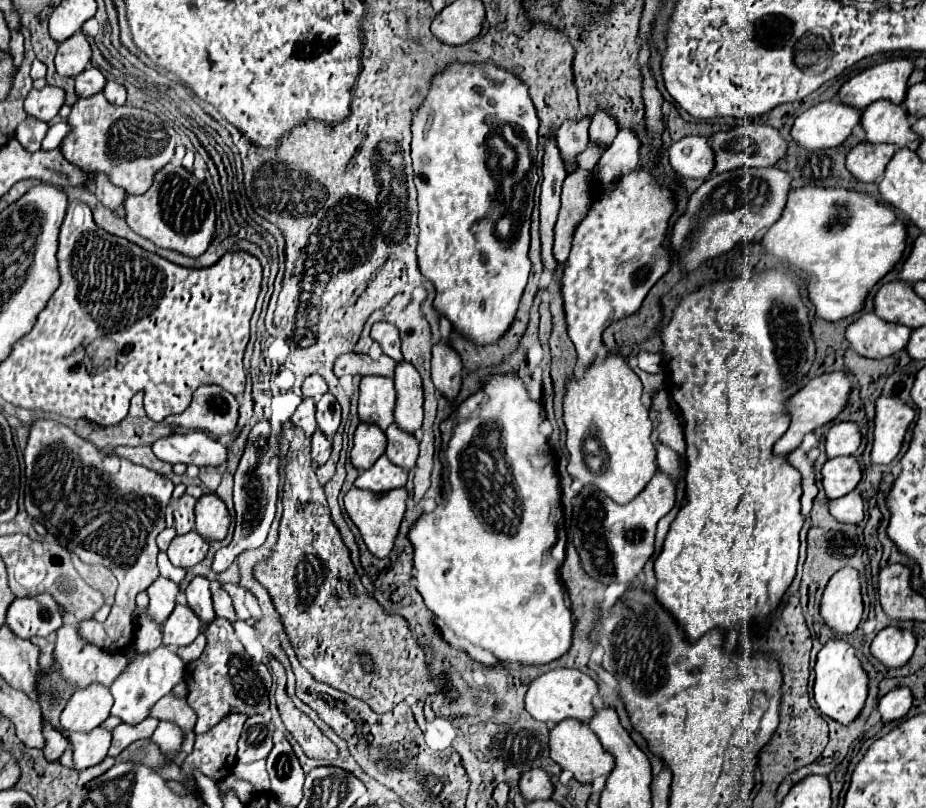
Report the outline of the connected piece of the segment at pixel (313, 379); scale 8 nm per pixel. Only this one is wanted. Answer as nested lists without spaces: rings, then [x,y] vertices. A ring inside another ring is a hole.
[[[320,374],[308,376],[304,380],[304,384],[302,384],[302,394],[310,396],[314,400],[318,400],[320,396],[324,396],[324,392],[328,392],[328,386],[326,386],[326,382],[324,382],[324,378]]]

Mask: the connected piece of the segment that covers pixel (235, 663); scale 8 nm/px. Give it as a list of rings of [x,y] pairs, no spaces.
[[[216,618],[206,628],[206,648],[196,662],[189,663],[185,671],[188,684],[187,701],[197,714],[193,729],[195,734],[204,734],[224,718],[224,714],[264,714],[268,710],[268,694],[272,686],[272,676],[264,664],[256,664],[244,650],[242,642],[236,638],[232,624],[224,618]]]

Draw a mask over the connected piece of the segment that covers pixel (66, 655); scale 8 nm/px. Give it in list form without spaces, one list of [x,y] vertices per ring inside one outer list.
[[[64,624],[62,628],[58,628],[58,638],[56,638],[56,648],[54,648],[54,658],[60,666],[62,676],[68,682],[74,682],[78,688],[86,688],[92,682],[100,682],[104,686],[110,686],[118,674],[126,668],[126,658],[124,655],[104,654],[98,646],[88,646],[88,642],[84,642],[80,638],[78,632],[78,624]]]

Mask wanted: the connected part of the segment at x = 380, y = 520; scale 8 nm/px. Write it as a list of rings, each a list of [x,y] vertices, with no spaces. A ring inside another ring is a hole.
[[[352,488],[346,496],[344,496],[344,506],[346,512],[350,516],[350,520],[356,524],[356,528],[362,534],[362,540],[366,544],[366,548],[376,556],[376,558],[386,558],[394,546],[394,538],[398,534],[404,510],[406,510],[406,498],[408,492],[406,488],[396,488],[396,490],[388,490],[384,494],[374,494],[368,490],[360,490],[360,488]]]

